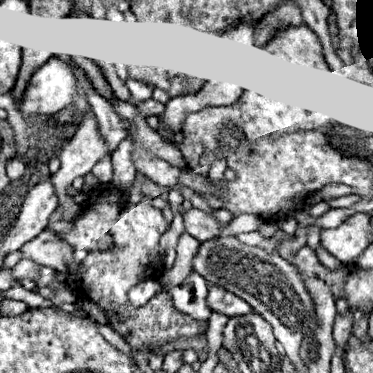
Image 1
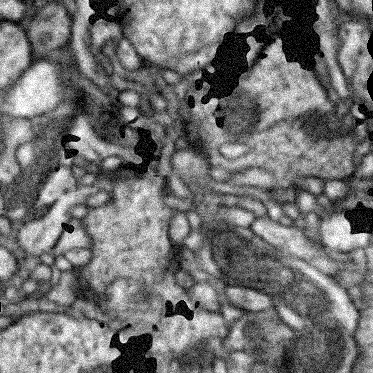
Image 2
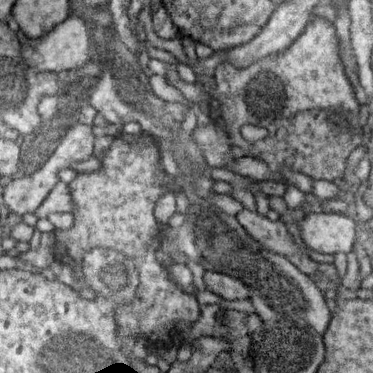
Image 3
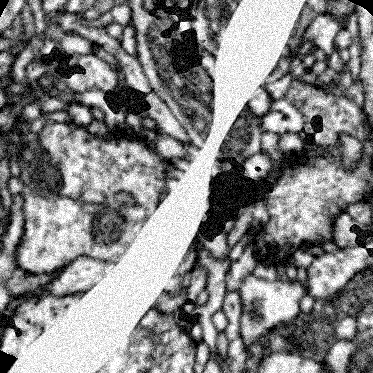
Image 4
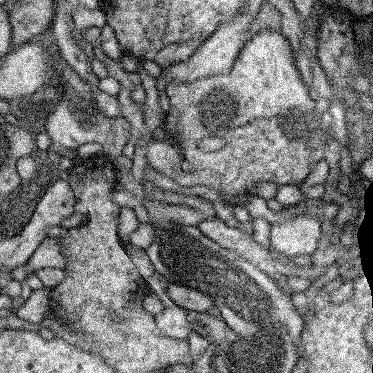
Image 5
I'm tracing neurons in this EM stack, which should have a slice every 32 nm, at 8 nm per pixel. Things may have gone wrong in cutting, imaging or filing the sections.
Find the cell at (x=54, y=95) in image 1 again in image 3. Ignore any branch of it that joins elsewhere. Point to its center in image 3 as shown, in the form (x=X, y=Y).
(x=66, y=47)

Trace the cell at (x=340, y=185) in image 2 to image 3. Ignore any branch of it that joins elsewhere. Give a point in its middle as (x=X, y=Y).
(x=324, y=190)

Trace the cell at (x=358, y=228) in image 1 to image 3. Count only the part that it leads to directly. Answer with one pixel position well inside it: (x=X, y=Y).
(x=327, y=234)

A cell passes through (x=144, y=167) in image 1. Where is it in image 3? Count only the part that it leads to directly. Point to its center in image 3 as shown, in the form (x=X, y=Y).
(x=216, y=146)

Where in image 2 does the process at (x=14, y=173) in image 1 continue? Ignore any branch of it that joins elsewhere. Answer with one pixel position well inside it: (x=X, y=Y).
(x=25, y=154)

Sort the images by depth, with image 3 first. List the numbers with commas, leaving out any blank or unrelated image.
3, 2, 5, 4, 1

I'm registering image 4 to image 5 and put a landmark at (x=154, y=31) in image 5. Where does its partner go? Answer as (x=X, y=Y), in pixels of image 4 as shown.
(x=163, y=351)

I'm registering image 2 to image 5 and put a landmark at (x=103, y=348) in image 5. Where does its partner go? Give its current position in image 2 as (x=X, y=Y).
(x=137, y=325)

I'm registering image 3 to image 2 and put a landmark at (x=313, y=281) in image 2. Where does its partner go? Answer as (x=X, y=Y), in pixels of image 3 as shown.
(x=291, y=278)

